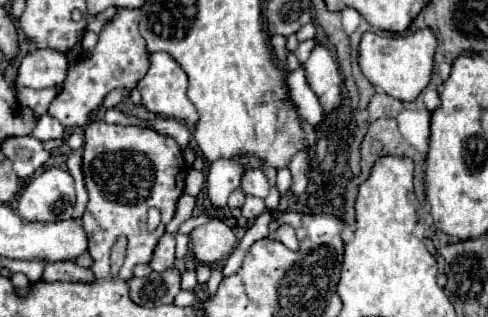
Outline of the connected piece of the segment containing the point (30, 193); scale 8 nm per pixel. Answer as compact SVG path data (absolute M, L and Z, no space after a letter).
M45 169L35 175L17 201L21 221L63 221L71 219L75 207L75 185L69 171Z

